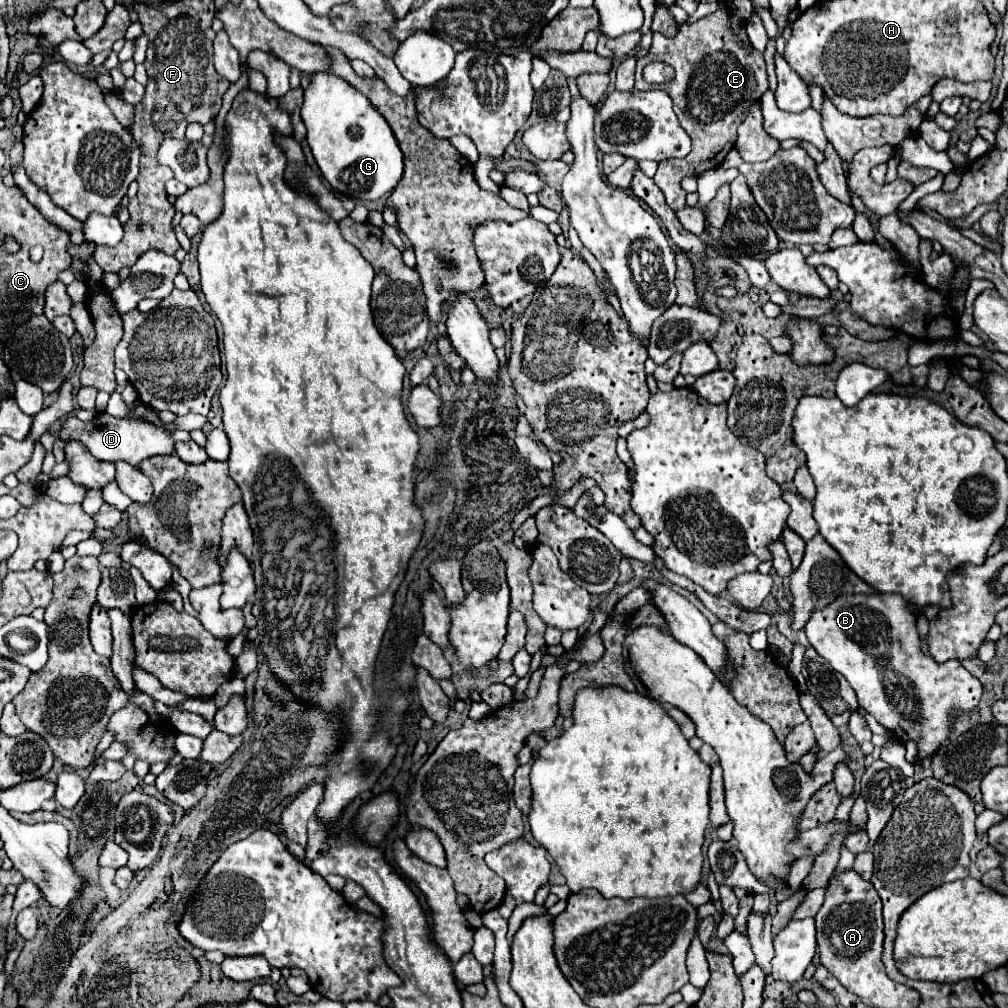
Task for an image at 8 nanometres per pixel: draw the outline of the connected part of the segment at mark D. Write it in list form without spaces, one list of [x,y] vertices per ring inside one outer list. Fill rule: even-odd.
[[[96,413],[96,417],[88,423],[80,421],[76,415],[68,415],[62,423],[59,437],[63,441],[76,439],[84,443],[84,447],[100,461],[126,461],[130,465],[138,465],[140,461],[148,457],[174,453],[174,441],[170,439],[170,431],[154,427],[150,423],[142,423],[142,421],[112,417],[108,413]]]

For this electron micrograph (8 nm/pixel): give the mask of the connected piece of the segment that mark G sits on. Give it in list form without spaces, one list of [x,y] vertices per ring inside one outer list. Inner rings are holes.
[[[326,71],[314,73],[310,77],[310,85],[304,89],[300,115],[316,165],[334,189],[346,187],[344,193],[348,197],[378,201],[398,185],[404,163],[396,137],[386,119],[372,107],[368,97],[356,91],[348,81]],[[354,127],[360,129],[358,135],[352,135]]]

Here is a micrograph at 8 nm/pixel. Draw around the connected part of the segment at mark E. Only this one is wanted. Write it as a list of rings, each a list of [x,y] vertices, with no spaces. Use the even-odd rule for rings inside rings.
[[[718,9],[708,17],[682,25],[674,39],[654,39],[648,55],[638,59],[636,89],[668,91],[674,101],[674,111],[680,119],[680,125],[692,139],[692,151],[688,153],[688,157],[660,162],[654,175],[654,183],[664,191],[666,201],[674,211],[686,207],[680,181],[688,175],[702,175],[704,171],[716,169],[724,163],[724,157],[736,143],[738,125],[742,123],[752,103],[758,101],[768,89],[766,63],[762,55],[756,49],[748,55],[742,49],[742,43],[748,43],[744,23],[738,21],[732,13]],[[652,61],[664,61],[672,65],[676,69],[676,77],[666,85],[646,83],[642,77],[642,69],[646,67],[646,63]]]

